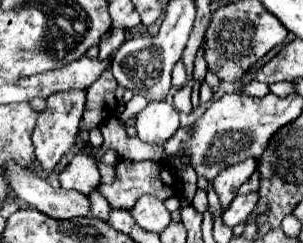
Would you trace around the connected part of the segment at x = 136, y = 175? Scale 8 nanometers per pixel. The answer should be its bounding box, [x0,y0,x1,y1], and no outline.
[98,162,178,208]

